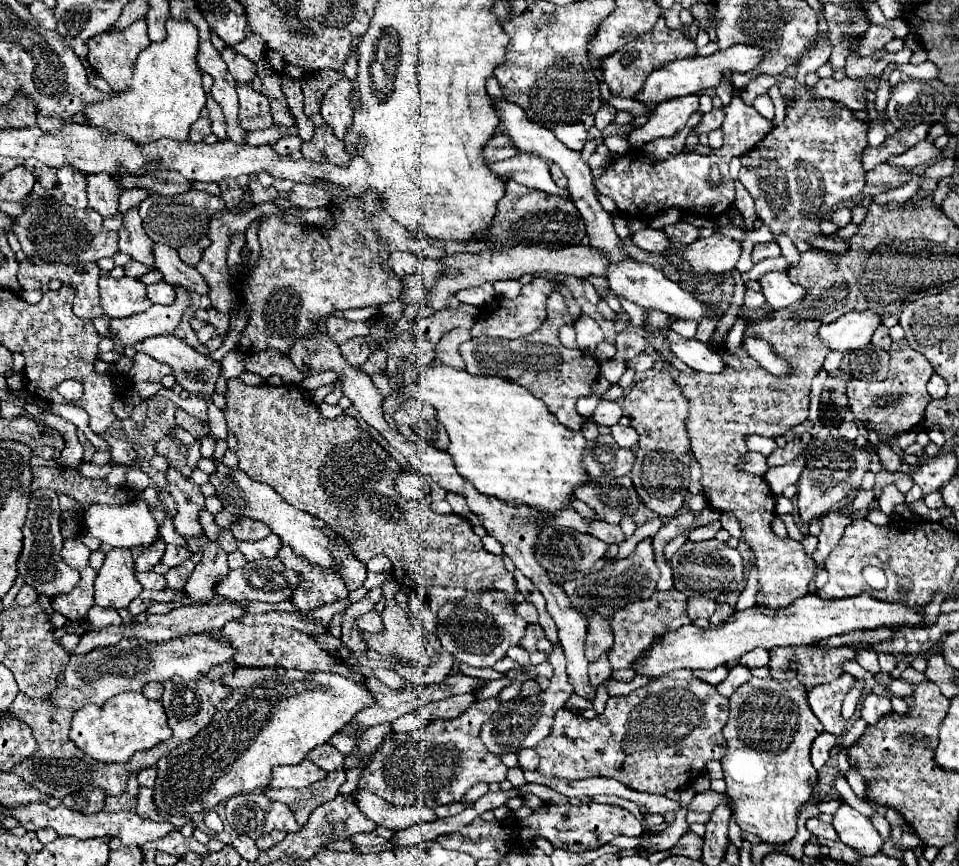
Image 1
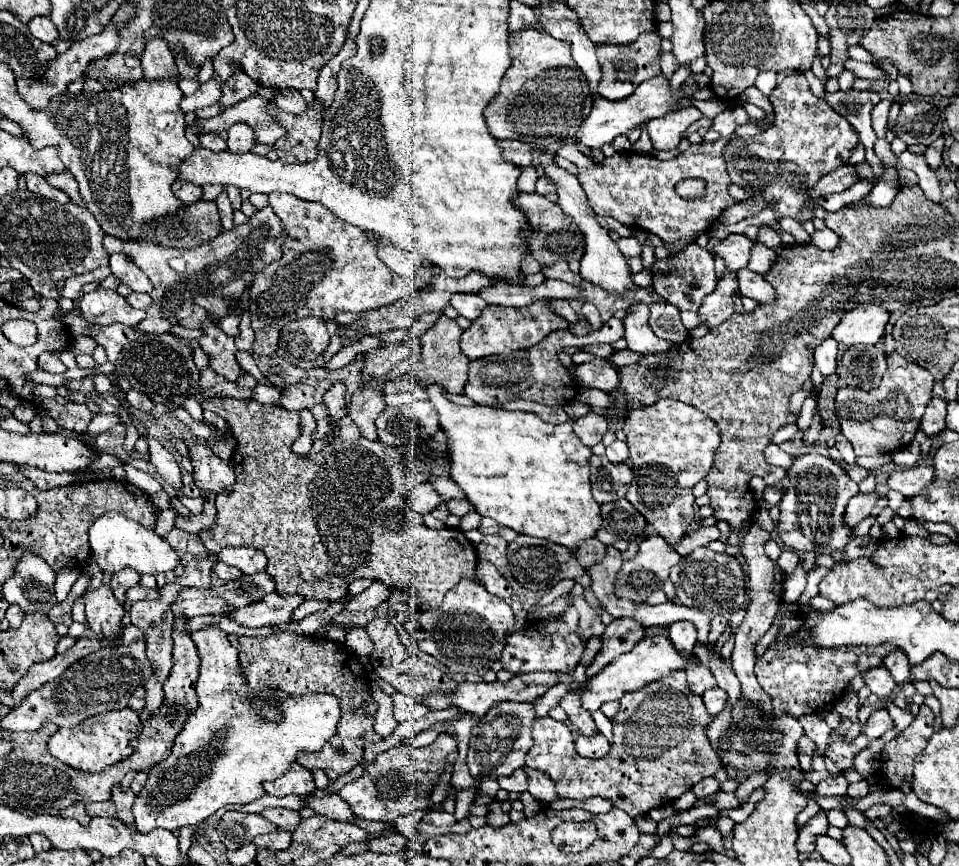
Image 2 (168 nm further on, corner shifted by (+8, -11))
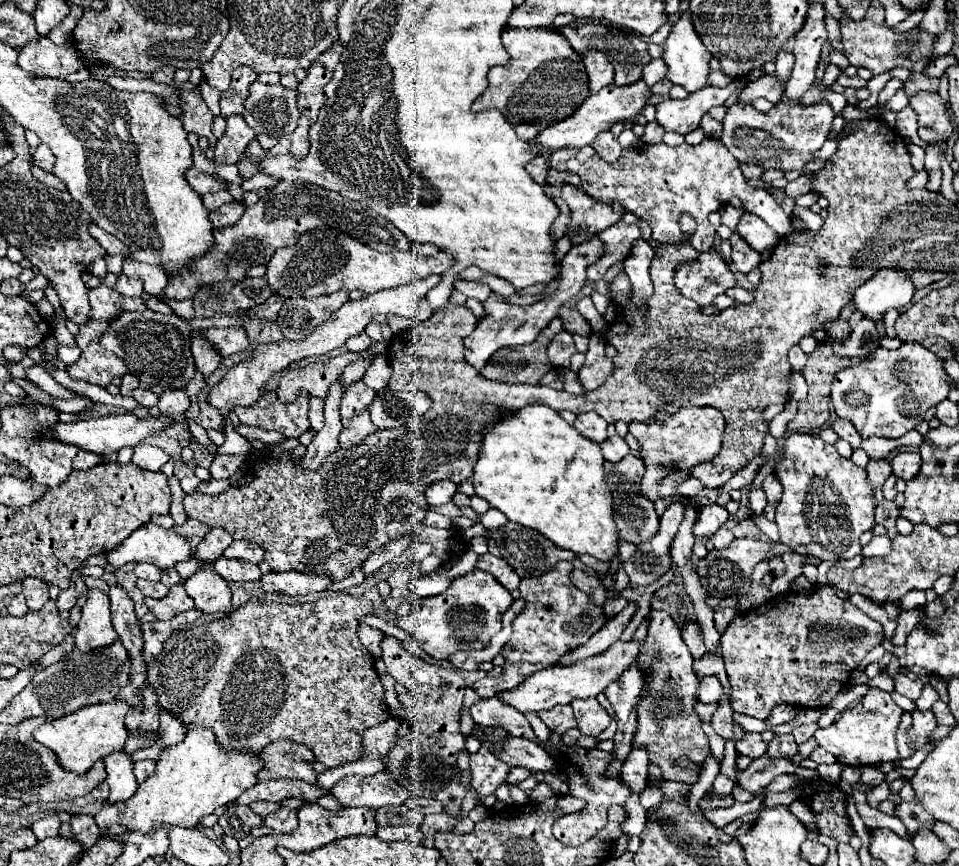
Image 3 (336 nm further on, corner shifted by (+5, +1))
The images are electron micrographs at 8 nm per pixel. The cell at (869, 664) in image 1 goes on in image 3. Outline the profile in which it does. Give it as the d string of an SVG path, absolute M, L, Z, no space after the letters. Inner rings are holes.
M897 672L897 674L893 676L893 680L895 680L895 690L897 690L899 694L911 698L913 702L919 698L921 688L923 688L923 682L921 682L921 680L911 680L911 678L909 678L907 674L903 674L903 672Z

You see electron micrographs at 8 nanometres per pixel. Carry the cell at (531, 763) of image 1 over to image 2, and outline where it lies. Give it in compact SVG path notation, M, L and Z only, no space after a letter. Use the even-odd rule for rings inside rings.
M516 770L510 776L502 776L498 782L500 782L500 788L508 792L526 792L528 790L528 778L524 776L524 770Z

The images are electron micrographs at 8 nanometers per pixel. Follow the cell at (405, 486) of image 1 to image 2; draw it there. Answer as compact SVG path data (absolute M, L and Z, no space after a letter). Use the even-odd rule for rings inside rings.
M418 484L406 498L408 506L414 510L414 512L420 512L420 514L428 514L432 512L434 508L438 508L444 500L440 500L440 494L432 488L432 484Z

